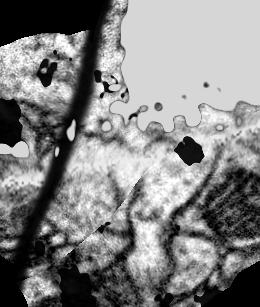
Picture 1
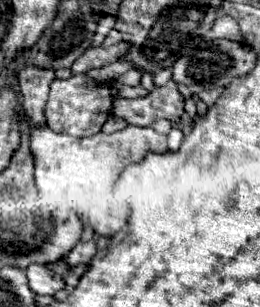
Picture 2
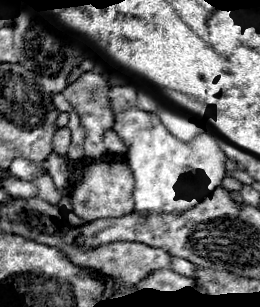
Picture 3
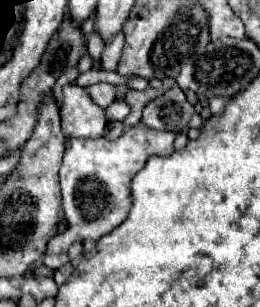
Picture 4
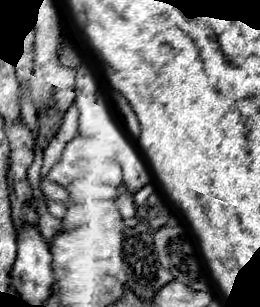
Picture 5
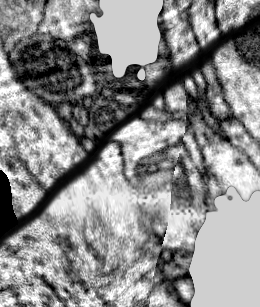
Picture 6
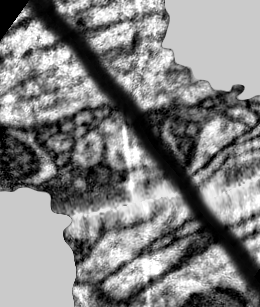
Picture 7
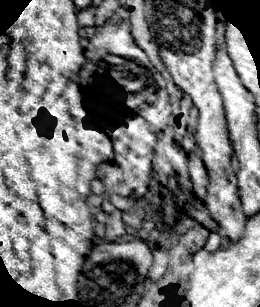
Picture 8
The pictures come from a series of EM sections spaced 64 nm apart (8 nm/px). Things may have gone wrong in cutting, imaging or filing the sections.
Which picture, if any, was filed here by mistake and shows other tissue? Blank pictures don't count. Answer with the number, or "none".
none

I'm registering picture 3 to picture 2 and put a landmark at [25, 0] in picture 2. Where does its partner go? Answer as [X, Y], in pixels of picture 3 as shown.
[3, 263]

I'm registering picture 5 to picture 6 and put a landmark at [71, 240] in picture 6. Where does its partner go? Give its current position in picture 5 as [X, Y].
[208, 88]

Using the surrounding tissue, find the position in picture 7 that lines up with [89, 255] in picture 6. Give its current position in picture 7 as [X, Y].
[139, 60]

